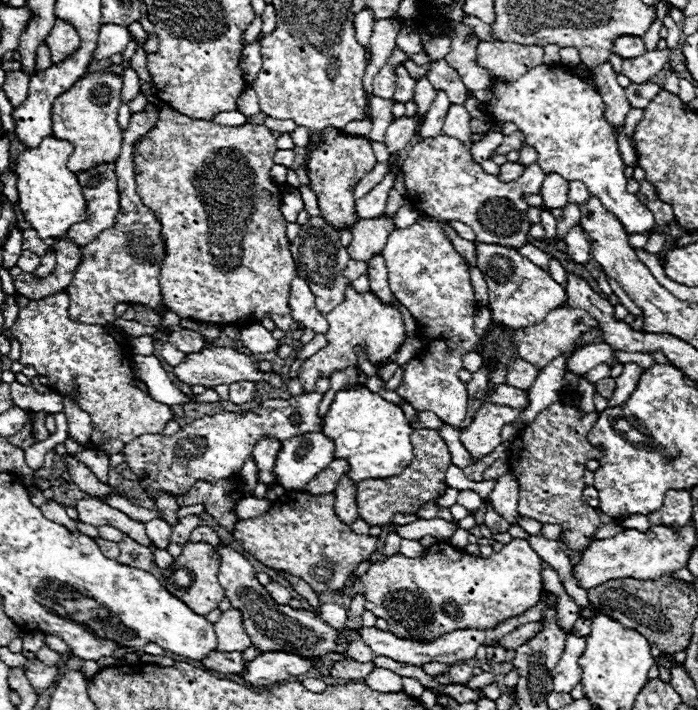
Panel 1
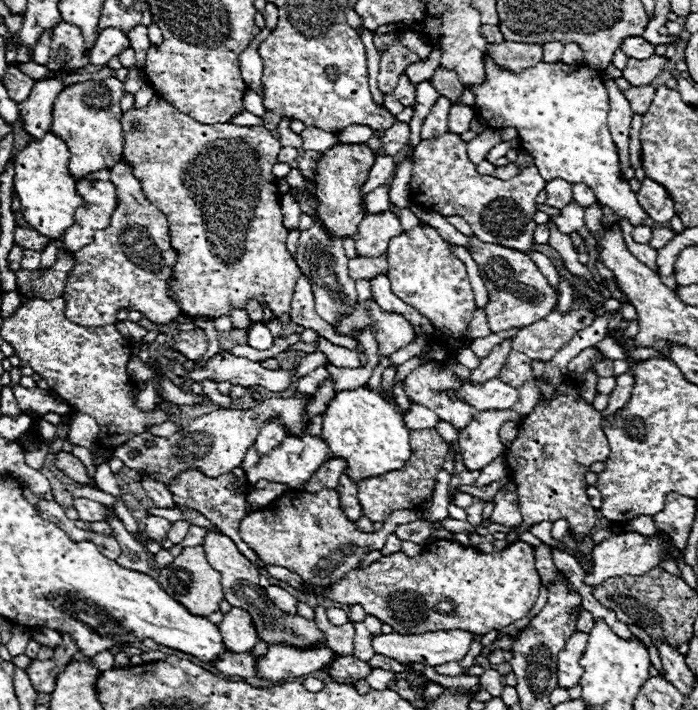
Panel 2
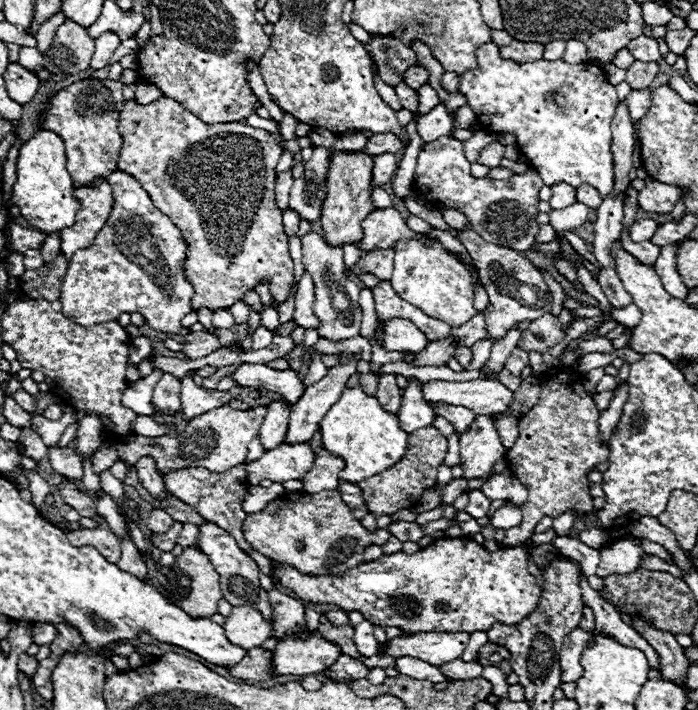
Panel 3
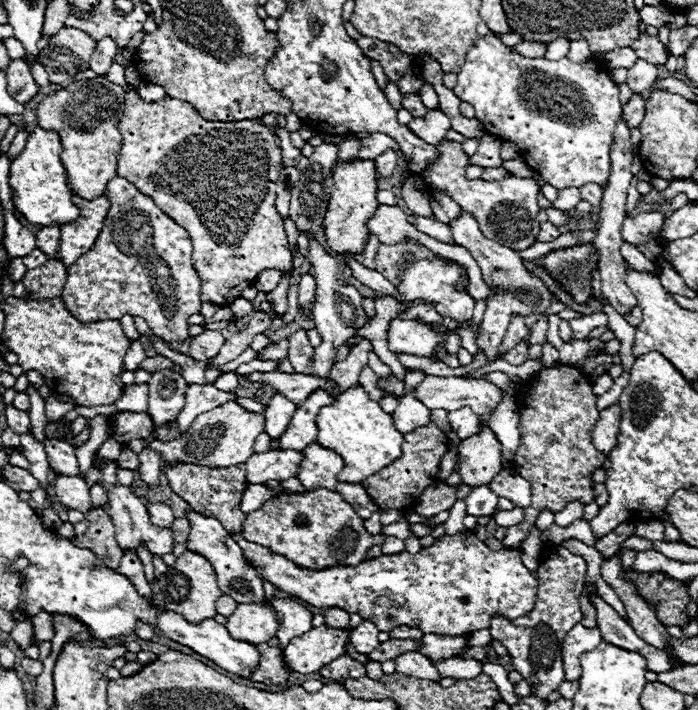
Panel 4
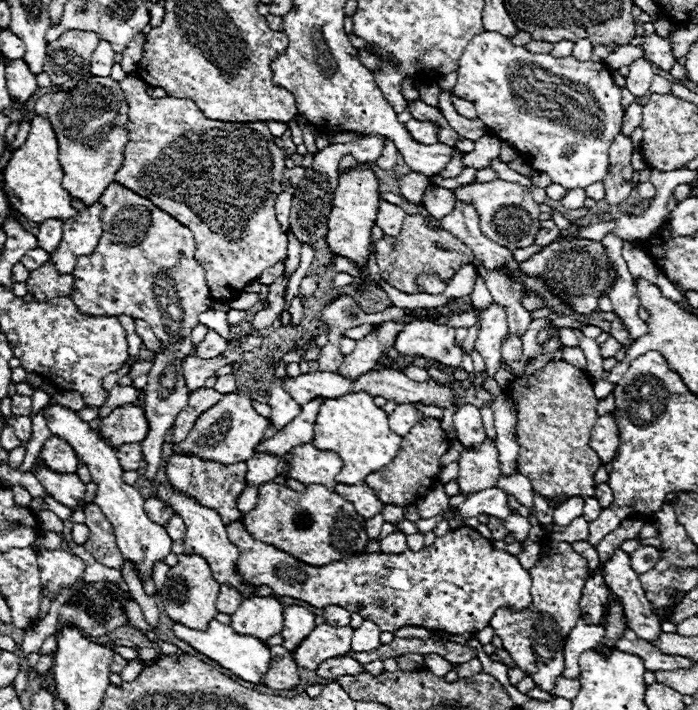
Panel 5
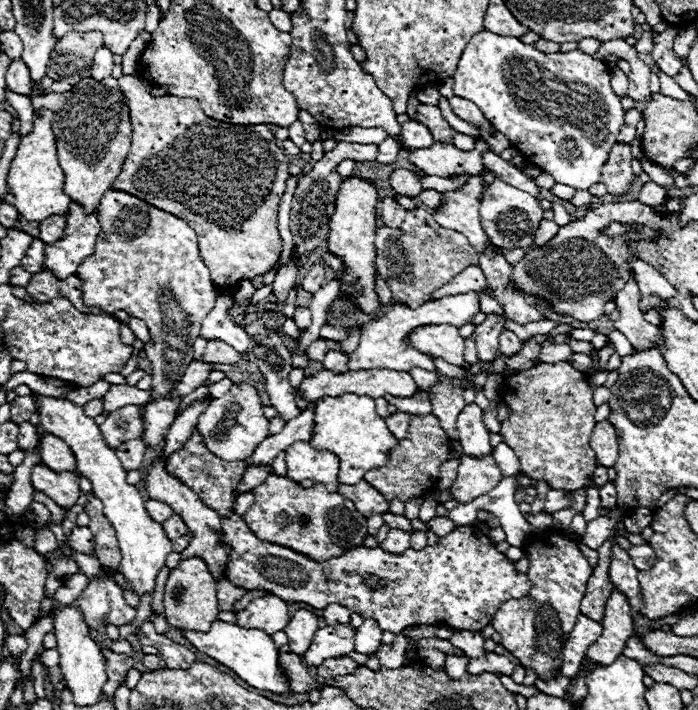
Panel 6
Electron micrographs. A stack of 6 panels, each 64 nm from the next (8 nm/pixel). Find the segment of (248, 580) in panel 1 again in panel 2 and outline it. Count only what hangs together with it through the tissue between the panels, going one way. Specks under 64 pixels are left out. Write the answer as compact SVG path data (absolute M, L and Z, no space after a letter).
M208 532L204 544L206 546L206 556L210 558L210 564L220 572L222 576L222 590L224 590L224 598L242 610L248 610L250 616L254 618L254 628L260 640L264 640L268 646L274 644L288 644L288 646L298 646L298 648L312 648L312 646L320 646L326 644L326 636L318 630L314 620L306 620L300 614L288 614L282 612L274 606L274 602L270 602L266 590L258 584L258 568L238 552L238 548L234 546L234 542L224 536L224 534L216 534L216 532Z

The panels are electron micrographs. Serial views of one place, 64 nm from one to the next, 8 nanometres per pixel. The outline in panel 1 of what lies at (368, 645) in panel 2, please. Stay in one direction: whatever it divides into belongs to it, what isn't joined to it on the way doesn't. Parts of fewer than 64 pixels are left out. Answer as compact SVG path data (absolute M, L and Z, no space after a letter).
M354 640L348 646L346 656L352 658L352 660L358 660L358 662L372 662L372 652L370 652L370 648L362 640Z

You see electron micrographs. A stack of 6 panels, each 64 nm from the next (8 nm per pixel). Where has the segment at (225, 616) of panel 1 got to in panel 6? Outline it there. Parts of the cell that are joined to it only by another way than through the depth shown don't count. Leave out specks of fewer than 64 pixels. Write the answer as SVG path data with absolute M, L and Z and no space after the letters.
M268 594L264 598L254 598L244 610L236 612L238 626L266 630L266 634L284 630L288 620L290 620L290 612L286 602L274 594Z

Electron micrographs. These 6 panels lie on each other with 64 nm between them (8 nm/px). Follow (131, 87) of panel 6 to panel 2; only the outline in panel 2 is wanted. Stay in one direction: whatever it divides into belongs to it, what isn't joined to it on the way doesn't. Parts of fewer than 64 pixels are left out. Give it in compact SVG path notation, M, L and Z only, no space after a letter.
M152 98L152 102L146 108L132 108L130 112L126 112L122 116L122 130L126 136L126 144L124 144L124 160L132 166L134 176L138 178L142 192L146 194L146 198L162 212L166 214L168 220L168 228L170 228L170 242L172 248L178 252L176 262L172 266L172 276L168 282L168 294L178 302L178 306L184 310L186 316L192 318L220 318L220 316L230 316L230 312L234 308L246 308L246 304L254 298L262 304L262 308L270 308L274 318L280 324L288 324L290 322L290 300L292 300L292 292L294 292L294 284L300 278L300 268L294 262L292 254L286 248L286 226L282 222L282 210L280 210L280 192L278 192L278 184L276 178L272 176L272 166L276 164L278 152L280 152L280 142L278 138L272 136L272 132L264 126L234 126L234 124L200 124L194 118L186 116L184 112L178 112L170 102L166 102L164 98Z

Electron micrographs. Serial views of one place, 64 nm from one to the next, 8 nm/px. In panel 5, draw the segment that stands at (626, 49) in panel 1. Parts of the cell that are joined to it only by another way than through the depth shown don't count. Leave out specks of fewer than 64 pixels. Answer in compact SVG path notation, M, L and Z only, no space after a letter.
M656 34L654 36L636 36L634 42L630 42L630 44L642 46L644 58L654 62L662 70L670 70L670 66L676 62L676 58L672 56L672 48L670 48L668 38L660 38Z

